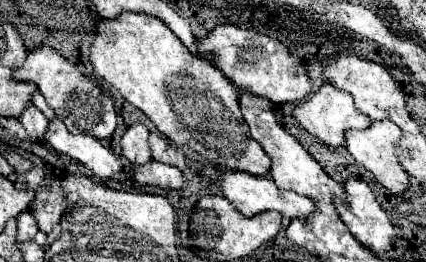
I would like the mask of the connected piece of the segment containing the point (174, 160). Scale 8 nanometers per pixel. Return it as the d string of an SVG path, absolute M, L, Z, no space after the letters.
M150 134L150 150L152 150L152 158L156 162L164 162L168 166L176 166L178 170L186 168L186 158L184 152L172 144L166 138L160 138L160 134Z

